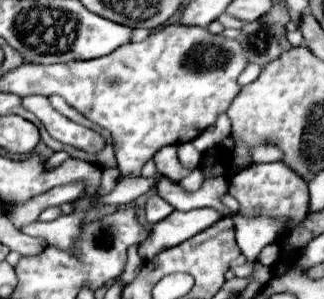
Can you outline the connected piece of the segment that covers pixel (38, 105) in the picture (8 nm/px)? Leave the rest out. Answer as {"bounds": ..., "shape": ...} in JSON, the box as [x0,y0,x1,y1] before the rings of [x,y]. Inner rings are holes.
{"bounds":[23,96,105,152],"shape":[[[27,96],[23,106],[27,106],[27,110],[31,110],[43,122],[45,130],[63,144],[71,144],[85,152],[99,152],[105,146],[105,140],[97,132],[79,126],[67,116],[59,114],[45,96]]]}

